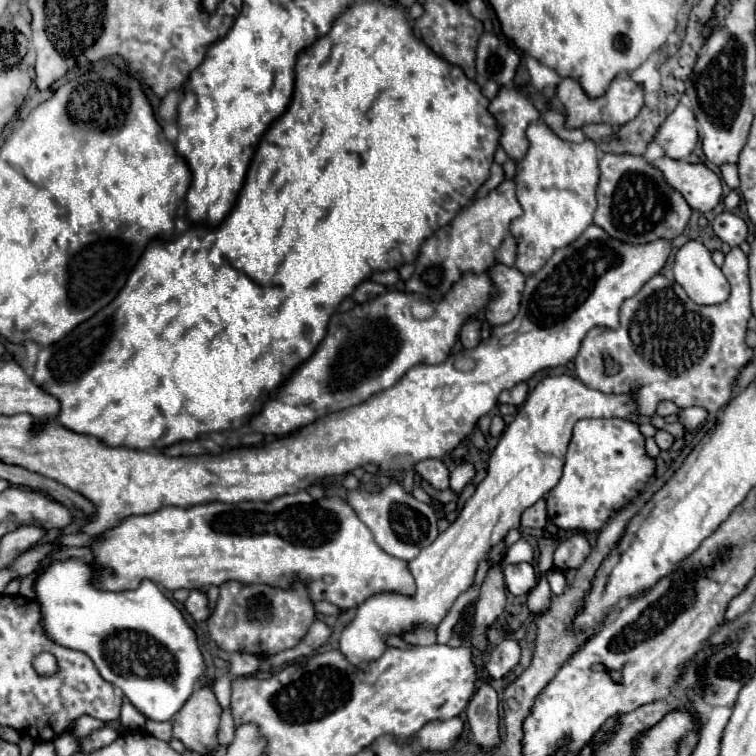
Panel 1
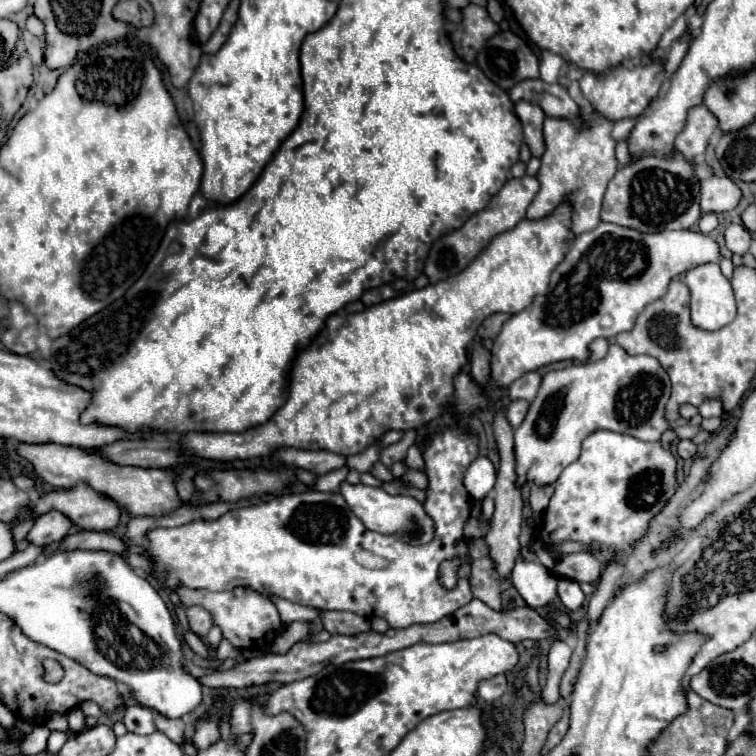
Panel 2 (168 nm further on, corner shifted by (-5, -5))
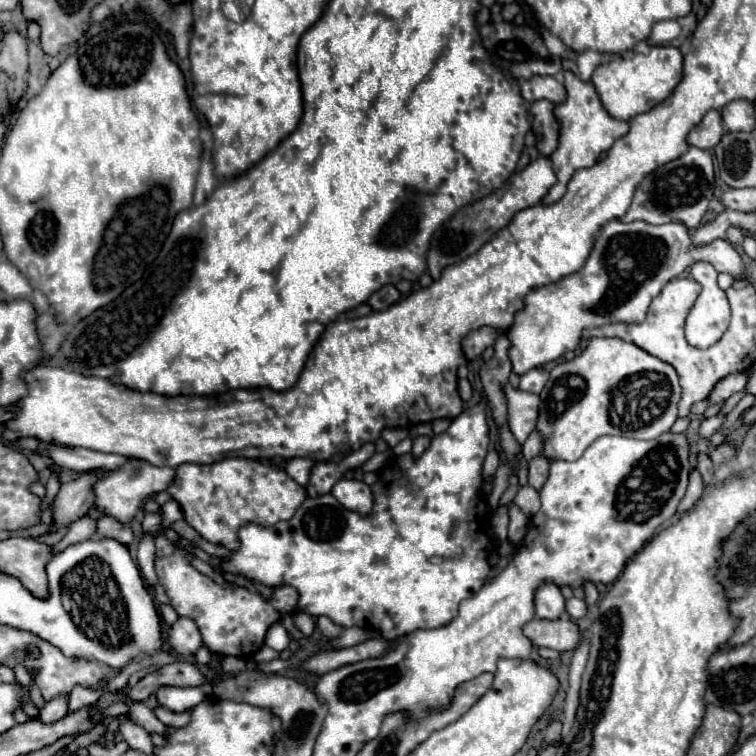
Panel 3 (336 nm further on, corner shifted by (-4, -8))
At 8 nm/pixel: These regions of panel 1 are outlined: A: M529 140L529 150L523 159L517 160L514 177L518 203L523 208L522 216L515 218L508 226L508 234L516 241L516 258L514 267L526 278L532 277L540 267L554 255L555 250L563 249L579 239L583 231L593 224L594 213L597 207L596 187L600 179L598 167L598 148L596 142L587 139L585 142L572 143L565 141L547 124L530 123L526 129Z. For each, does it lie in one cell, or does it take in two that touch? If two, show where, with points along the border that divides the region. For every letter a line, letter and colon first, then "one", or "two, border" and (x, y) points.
A: one

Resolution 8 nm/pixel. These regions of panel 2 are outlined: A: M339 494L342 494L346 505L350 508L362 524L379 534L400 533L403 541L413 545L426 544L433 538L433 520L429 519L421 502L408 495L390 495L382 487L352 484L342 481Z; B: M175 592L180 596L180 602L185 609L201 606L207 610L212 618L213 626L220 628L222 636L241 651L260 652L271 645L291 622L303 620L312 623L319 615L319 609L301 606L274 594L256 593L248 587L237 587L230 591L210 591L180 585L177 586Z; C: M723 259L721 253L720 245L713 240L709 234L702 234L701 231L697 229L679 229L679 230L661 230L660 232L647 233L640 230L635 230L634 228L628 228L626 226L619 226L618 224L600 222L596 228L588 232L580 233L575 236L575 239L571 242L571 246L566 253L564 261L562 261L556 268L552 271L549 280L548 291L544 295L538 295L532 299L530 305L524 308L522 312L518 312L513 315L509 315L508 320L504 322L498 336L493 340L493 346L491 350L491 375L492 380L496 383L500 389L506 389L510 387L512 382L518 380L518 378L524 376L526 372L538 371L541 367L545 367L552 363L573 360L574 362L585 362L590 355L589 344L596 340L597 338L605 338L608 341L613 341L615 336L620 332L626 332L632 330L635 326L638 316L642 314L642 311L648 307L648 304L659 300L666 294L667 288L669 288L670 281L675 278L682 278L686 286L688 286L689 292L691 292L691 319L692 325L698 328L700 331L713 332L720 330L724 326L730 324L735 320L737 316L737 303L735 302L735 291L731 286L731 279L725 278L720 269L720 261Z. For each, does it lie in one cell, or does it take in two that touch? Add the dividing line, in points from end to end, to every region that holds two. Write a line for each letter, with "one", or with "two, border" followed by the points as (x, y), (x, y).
A: one
B: two, border (260, 595), (269, 599), (275, 606), (279, 614), (280, 623), (284, 627)
C: two, border (718, 263), (700, 263), (691, 267), (680, 276)

